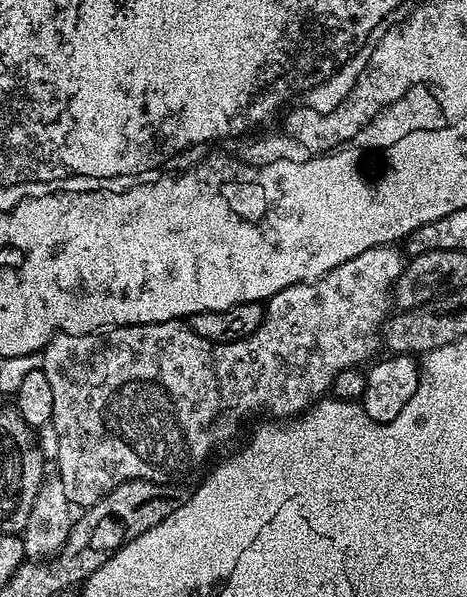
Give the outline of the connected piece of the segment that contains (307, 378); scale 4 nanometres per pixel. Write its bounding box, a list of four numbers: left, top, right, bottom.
[41,245,406,508]

